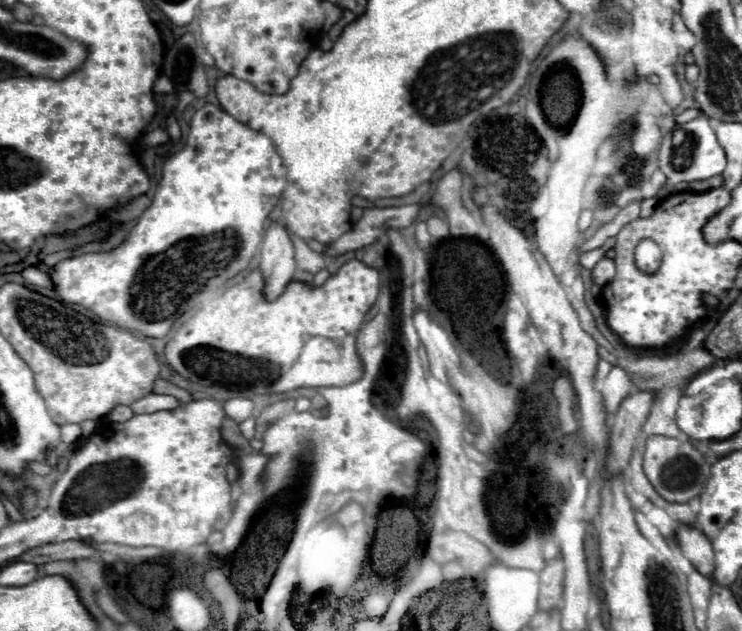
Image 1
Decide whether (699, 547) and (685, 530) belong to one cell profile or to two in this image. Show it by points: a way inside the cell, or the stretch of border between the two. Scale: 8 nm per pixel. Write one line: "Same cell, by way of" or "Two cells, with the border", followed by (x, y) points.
Same cell, by way of (690, 540)

